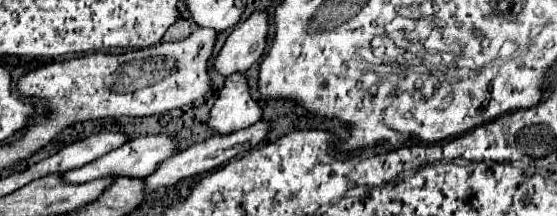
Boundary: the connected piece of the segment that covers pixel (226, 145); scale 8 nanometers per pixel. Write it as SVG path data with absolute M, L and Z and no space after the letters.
M258 121L246 129L240 129L240 131L234 131L230 135L214 135L202 143L196 143L184 151L178 151L174 153L174 157L168 157L166 161L162 161L162 165L158 165L158 171L150 173L146 177L146 189L148 191L156 191L160 187L170 187L174 183L178 183L180 179L186 179L186 177L194 177L198 173L206 173L206 171L212 171L224 163L228 163L230 159L254 149L262 137L268 133L268 123L266 121Z

